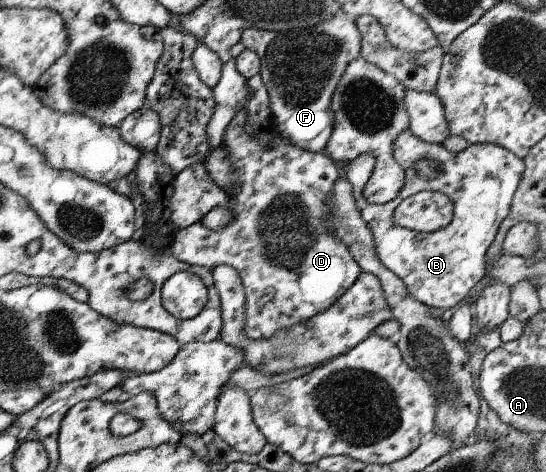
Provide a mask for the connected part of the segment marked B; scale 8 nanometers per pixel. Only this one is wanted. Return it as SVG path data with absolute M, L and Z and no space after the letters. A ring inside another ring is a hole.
M408 129L395 136L391 142L391 157L404 171L404 182L395 198L385 204L369 204L363 198L363 186L374 168L373 154L362 153L347 162L345 179L349 182L361 219L373 234L375 255L379 262L403 282L407 293L416 302L441 310L447 315L460 305L465 296L470 295L469 290L484 276L483 256L495 240L499 224L509 212L513 194L524 170L523 162L495 144L468 144L459 154L449 154L442 144L421 142ZM419 158L437 162L441 174L433 180L419 178L413 170L413 164ZM420 185L421 191L439 190L439 193L451 200L452 216L447 226L434 232L416 232L391 222L391 212L395 206L420 191Z

